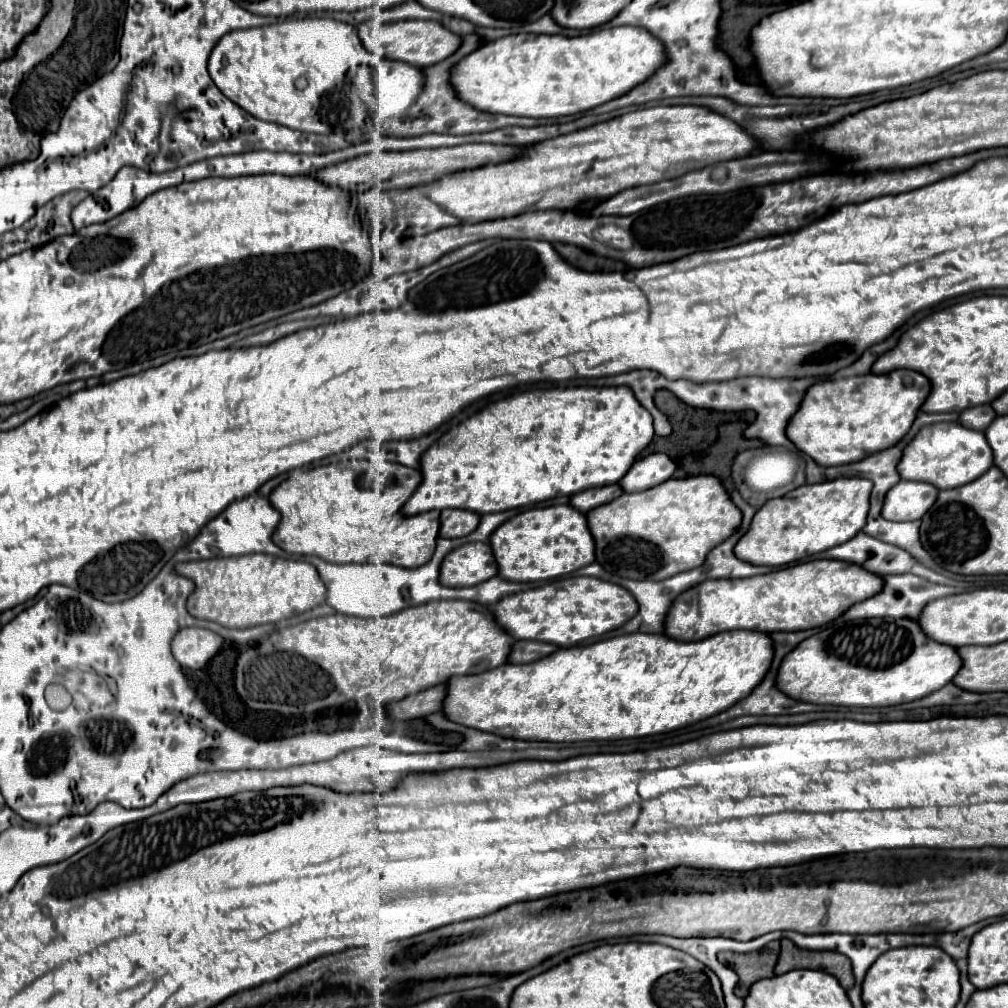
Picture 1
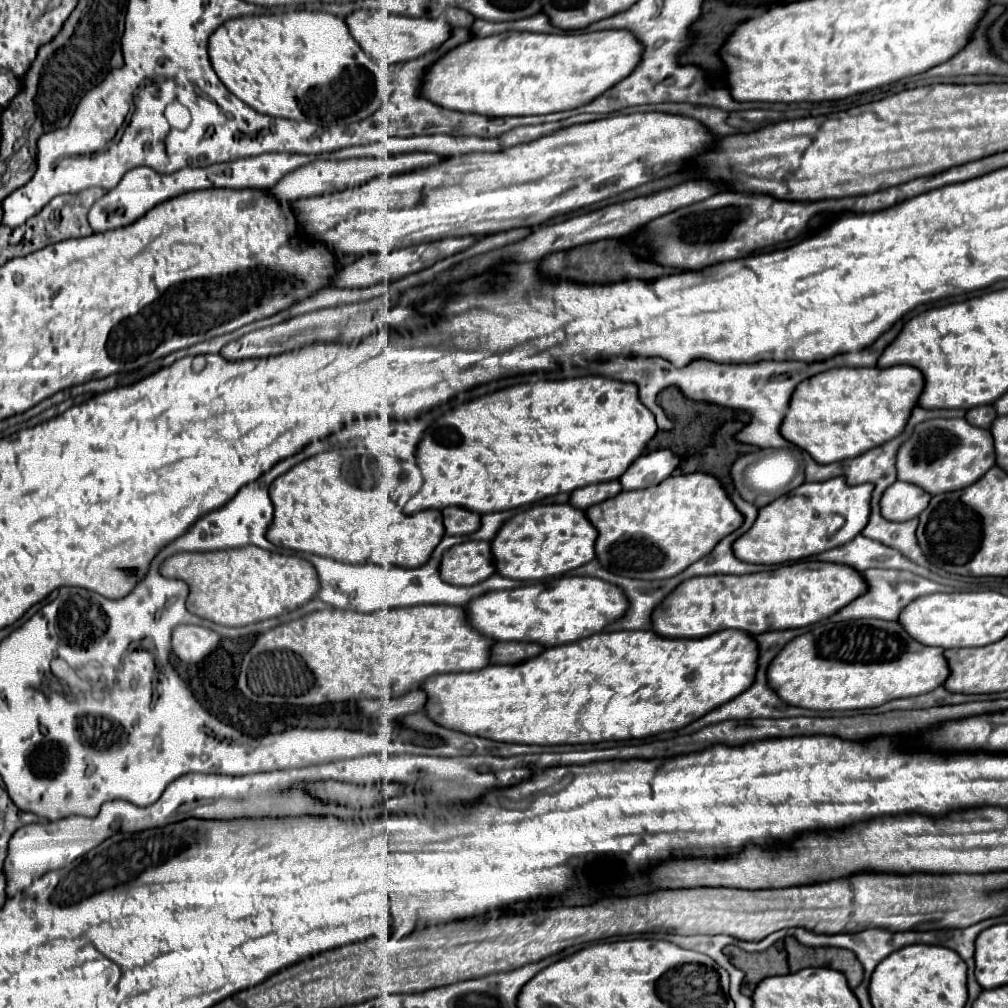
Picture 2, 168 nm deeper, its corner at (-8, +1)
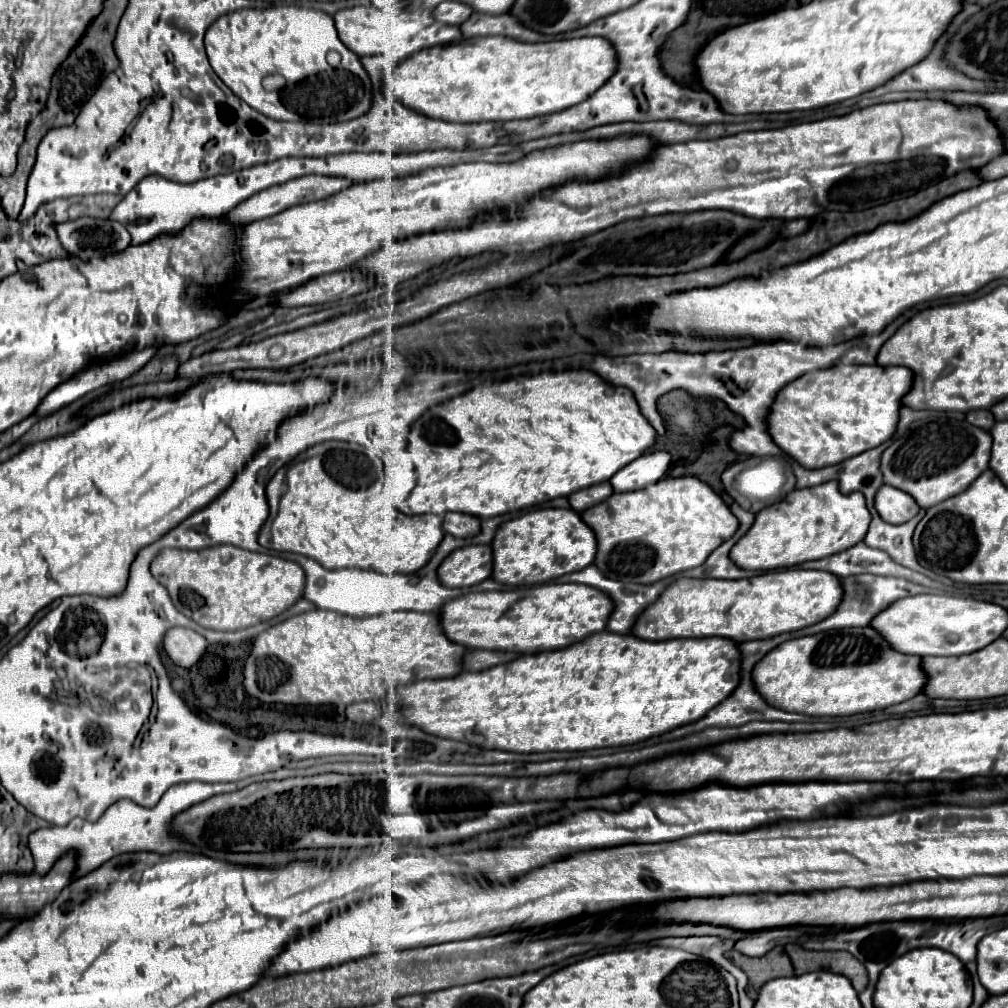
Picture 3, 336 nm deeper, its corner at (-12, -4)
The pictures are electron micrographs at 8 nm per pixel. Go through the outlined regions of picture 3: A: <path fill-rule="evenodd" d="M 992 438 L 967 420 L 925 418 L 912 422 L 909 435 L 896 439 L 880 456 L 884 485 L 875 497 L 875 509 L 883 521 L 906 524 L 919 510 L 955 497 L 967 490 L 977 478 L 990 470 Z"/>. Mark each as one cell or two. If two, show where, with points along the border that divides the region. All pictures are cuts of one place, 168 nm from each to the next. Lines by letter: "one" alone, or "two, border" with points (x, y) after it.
A: two, border (884, 484), (890, 484), (906, 491), (922, 507)

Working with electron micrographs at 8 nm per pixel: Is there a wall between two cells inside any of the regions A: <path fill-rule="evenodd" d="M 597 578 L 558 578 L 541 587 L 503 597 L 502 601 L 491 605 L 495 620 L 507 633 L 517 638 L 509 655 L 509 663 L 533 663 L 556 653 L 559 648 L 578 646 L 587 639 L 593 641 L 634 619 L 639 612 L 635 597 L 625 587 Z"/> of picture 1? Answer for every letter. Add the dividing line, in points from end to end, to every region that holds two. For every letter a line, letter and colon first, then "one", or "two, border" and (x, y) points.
A: two, border (517, 640), (542, 640), (556, 644), (559, 647)

